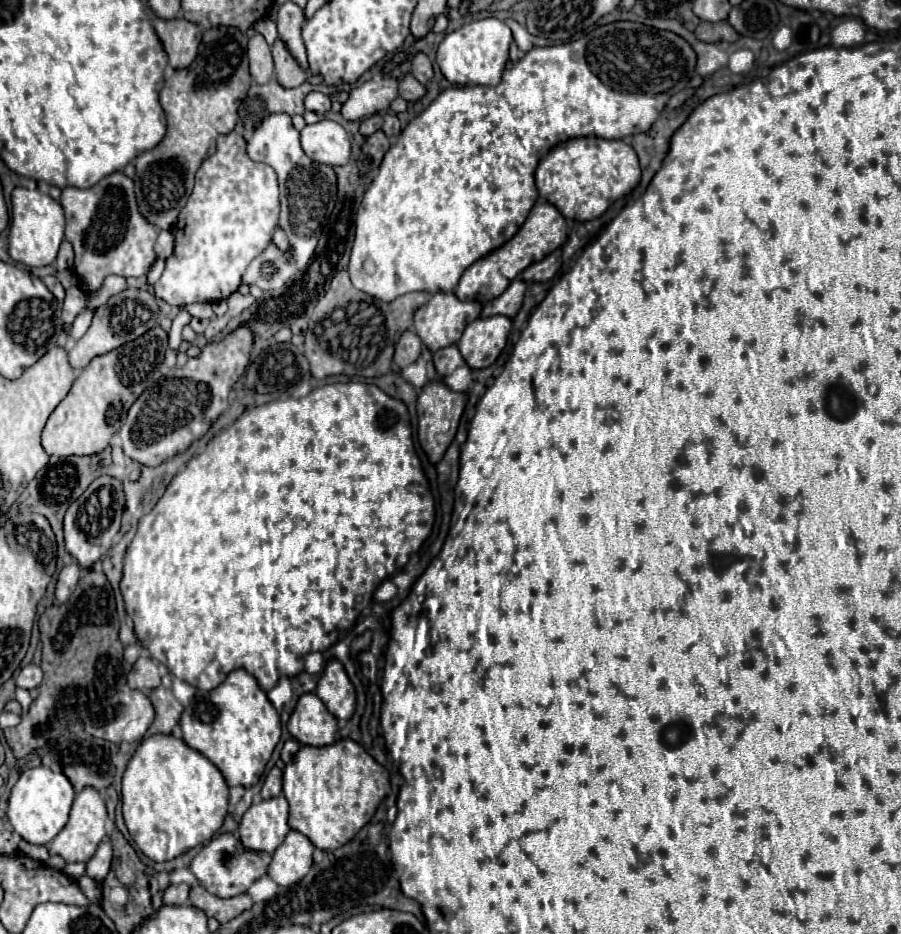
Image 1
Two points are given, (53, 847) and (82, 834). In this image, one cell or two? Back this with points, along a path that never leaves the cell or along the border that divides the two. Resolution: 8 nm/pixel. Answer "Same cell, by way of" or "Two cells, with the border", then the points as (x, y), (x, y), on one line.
Same cell, by way of (69, 845)

